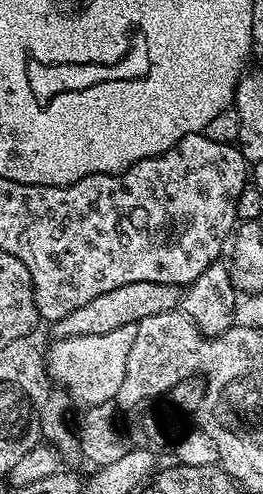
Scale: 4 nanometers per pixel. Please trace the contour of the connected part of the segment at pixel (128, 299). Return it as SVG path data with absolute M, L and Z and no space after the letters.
M139 282L138 284L122 284L122 288L114 288L111 292L102 292L102 296L94 296L90 304L82 304L82 308L74 308L65 318L51 323L51 337L73 338L74 336L100 336L102 332L114 332L114 328L122 328L126 324L136 324L146 320L146 316L169 314L182 302L181 287L174 284L154 284Z

